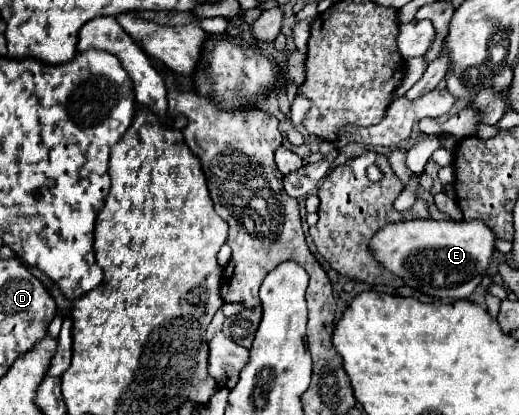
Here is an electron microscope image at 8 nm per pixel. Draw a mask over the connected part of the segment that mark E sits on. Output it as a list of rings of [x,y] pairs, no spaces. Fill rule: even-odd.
[[[410,220],[388,224],[378,230],[370,242],[374,256],[384,268],[404,278],[404,282],[434,298],[468,298],[484,272],[488,272],[494,252],[496,234],[478,220]]]

